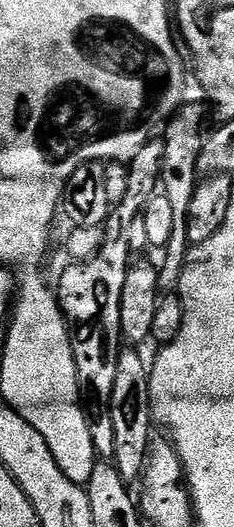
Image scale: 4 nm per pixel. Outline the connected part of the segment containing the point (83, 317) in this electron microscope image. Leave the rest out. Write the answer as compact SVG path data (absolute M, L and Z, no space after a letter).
M149 140L129 159L125 198L107 215L101 248L89 261L68 265L68 270L60 276L57 285L59 306L63 310L63 319L67 321L67 335L71 338L71 351L77 368L79 404L89 424L89 436L92 437L95 453L103 460L114 459L110 401L121 351L121 288L133 262L129 241L126 240L126 228L127 223L136 218L137 211L146 207L156 193L162 150L162 141Z

